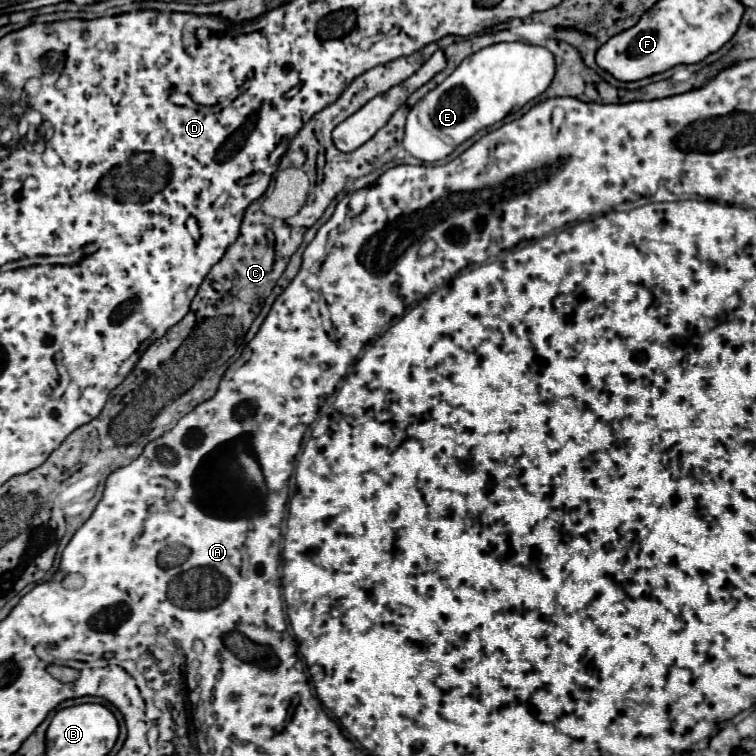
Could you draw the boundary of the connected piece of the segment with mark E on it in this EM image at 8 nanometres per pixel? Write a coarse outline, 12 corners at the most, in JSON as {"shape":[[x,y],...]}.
{"shape":[[482,48],[408,114],[404,148],[444,160],[540,96],[552,52]]}

